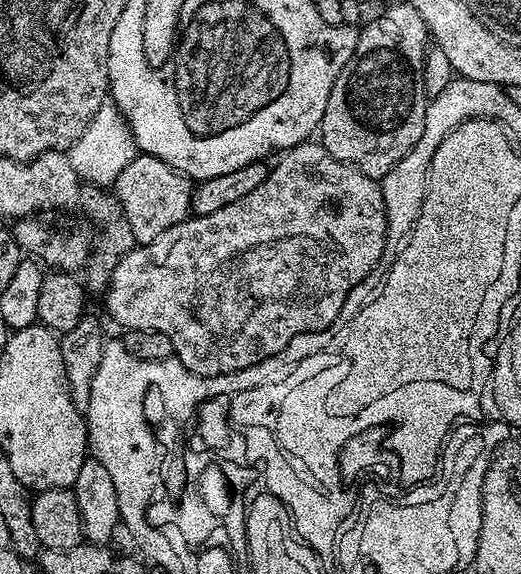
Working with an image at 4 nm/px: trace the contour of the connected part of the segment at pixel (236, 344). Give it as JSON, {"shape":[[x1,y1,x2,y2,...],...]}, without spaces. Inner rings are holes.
{"shape":[[318,141,297,143,290,150,281,152,277,159,278,164,271,166,265,177,250,193,240,197,240,201,232,201,232,205,216,209,216,213,187,217,160,233,156,241,135,246,116,265,113,277,110,278,104,298,119,328,152,329,164,333,172,341,174,355,193,375,231,375,233,371,248,369,248,365,256,365,280,353,284,345,292,341,292,337,313,336,315,331,331,330,339,322,338,314,342,307,344,311,347,306,351,289,366,280,371,269,381,264,382,254,386,252,386,210,379,180,368,177,354,164,337,159]]}

